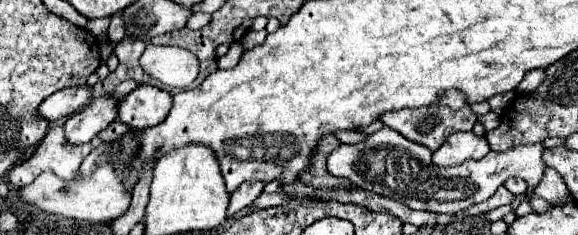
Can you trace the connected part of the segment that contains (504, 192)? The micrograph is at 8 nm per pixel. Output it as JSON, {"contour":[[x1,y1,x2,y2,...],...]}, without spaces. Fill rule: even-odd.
{"contour":[[498,187,498,191,486,201,486,203,478,203,478,205,472,205,470,209,458,213,456,217,464,219,464,217,470,217,470,215,476,215,476,213,486,213,490,209,496,209,496,207,502,207,502,205,510,205,514,201,514,195,506,189,506,187]]}

